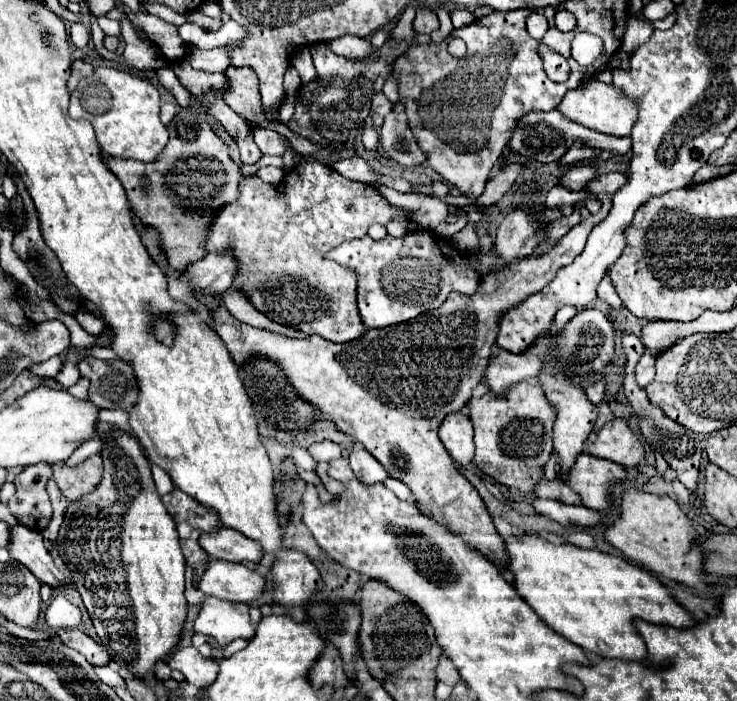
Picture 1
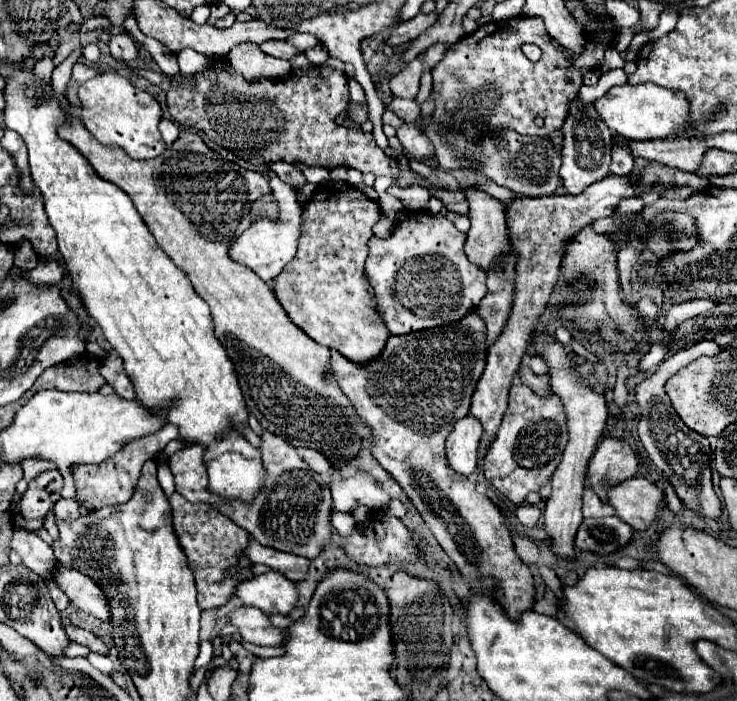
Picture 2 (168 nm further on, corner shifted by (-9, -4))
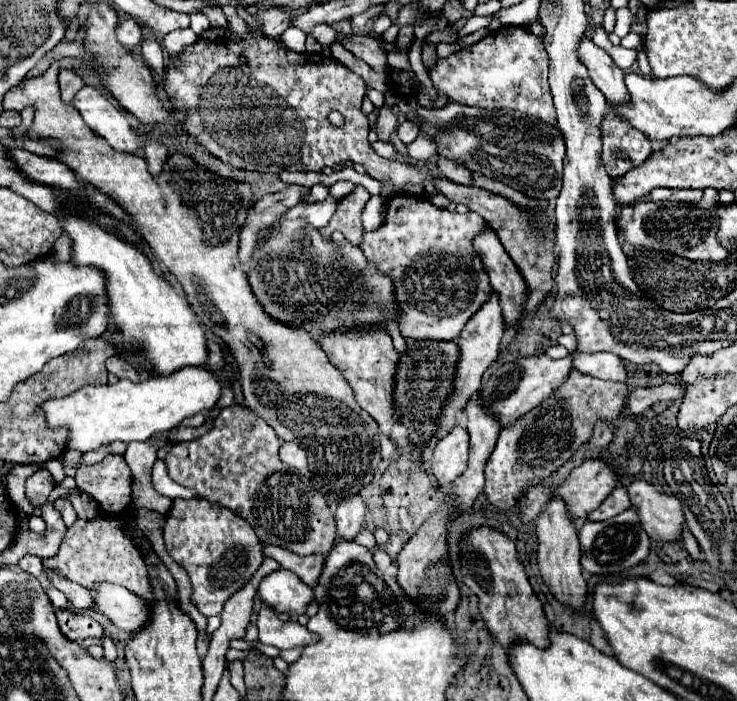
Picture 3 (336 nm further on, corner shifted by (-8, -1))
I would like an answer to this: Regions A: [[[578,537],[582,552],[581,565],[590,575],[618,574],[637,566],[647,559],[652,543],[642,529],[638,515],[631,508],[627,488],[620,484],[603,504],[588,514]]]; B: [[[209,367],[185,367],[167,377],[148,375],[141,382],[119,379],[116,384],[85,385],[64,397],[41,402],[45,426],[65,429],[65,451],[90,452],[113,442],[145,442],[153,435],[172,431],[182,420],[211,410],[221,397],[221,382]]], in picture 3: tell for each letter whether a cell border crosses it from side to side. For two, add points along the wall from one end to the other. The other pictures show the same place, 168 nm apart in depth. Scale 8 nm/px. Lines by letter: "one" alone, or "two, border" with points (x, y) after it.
A: two, border (630, 507), (607, 519), (587, 519)
B: one

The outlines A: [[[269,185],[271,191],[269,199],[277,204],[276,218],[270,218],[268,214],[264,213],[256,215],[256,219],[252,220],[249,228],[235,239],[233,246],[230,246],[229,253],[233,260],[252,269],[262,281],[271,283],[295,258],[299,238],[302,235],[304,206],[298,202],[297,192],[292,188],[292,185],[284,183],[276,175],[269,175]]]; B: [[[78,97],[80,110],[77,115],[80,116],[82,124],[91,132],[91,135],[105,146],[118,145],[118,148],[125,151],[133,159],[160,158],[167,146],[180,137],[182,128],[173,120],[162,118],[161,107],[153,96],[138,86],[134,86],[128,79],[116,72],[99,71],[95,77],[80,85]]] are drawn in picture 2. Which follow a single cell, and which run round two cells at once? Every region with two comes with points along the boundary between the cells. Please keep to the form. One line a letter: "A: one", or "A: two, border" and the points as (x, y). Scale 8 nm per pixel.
A: one
B: two, border (162, 118), (158, 122), (157, 128), (162, 140), (167, 145)

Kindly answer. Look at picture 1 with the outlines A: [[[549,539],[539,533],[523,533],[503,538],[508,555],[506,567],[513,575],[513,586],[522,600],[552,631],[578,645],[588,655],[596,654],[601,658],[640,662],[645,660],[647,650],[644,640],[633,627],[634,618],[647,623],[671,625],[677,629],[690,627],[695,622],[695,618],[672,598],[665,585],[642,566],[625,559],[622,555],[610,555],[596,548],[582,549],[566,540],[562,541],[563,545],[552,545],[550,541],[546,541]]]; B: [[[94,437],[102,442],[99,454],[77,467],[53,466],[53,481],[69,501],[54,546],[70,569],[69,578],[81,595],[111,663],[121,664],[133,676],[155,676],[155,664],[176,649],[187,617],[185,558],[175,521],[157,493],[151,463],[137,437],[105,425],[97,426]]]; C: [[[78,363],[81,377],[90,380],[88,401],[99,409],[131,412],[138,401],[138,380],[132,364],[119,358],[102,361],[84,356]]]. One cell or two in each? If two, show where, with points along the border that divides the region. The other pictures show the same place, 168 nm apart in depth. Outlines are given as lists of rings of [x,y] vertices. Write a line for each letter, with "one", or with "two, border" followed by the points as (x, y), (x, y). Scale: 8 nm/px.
A: one
B: two, border (99, 453), (102, 461), (102, 476), (99, 483), (80, 497), (69, 502)
C: one

